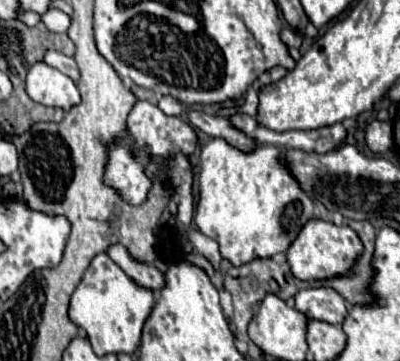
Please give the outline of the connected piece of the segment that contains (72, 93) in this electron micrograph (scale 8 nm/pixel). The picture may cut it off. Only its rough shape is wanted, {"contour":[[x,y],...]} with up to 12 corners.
{"contour":[[44,62],[30,68],[28,96],[70,110],[80,102],[76,84]]}

